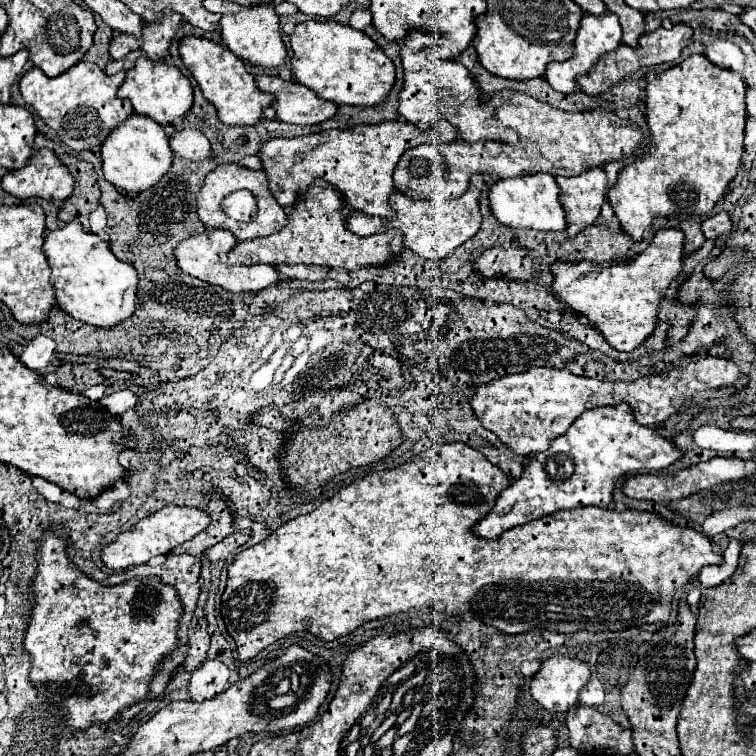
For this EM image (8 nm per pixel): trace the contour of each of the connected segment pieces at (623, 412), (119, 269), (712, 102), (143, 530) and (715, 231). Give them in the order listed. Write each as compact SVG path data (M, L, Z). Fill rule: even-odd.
M620 403L614 407L598 407L598 409L590 409L584 411L580 415L580 419L576 419L572 423L572 427L554 439L554 443L542 451L536 453L528 459L528 463L524 465L524 473L522 477L510 485L508 489L504 489L492 511L480 519L474 527L476 535L486 537L486 539L496 539L500 533L504 533L506 529L512 529L516 525L524 525L532 519L540 519L544 515L550 515L554 511L560 509L576 509L576 507L586 507L586 505L596 505L596 507L608 507L614 499L614 487L620 479L624 479L626 475L636 475L636 473L646 473L646 471L654 471L654 469L666 469L668 465L676 463L678 459L682 459L684 451L680 451L674 441L662 437L656 429L652 427L644 427L634 419L632 407L628 403Z
M70 221L64 227L50 231L44 239L44 253L52 269L56 303L62 311L82 323L104 329L116 327L134 313L138 303L138 279L134 265L120 261L106 241L84 231L78 221Z
M690 55L662 73L650 71L646 81L646 119L652 131L652 149L646 157L626 165L616 185L608 191L608 203L622 231L634 241L642 241L642 233L650 227L652 219L656 215L666 217L670 209L680 209L688 215L708 215L714 209L742 167L746 125L746 87L742 77L734 71L716 67L704 55Z
M166 505L164 509L156 511L154 515L140 519L132 529L128 529L126 533L120 533L116 537L114 543L110 543L104 551L102 551L102 561L112 569L112 571L124 571L124 569L132 569L136 565L148 563L148 559L162 555L162 553L170 553L174 547L182 545L184 541L192 539L194 535L198 535L202 529L206 529L210 523L210 515L202 509L190 509L190 507L178 507L178 505Z
M720 211L708 219L704 219L702 223L702 231L706 239L718 239L722 235L728 235L732 231L732 221L730 215L726 211Z

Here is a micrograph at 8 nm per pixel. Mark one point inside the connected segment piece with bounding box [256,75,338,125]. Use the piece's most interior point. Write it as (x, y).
(294, 103)

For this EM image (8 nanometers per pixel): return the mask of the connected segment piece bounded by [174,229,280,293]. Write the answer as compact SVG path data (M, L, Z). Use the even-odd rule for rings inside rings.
M206 229L202 235L196 235L192 239L186 239L184 243L180 243L180 247L174 249L174 257L178 261L178 267L192 275L198 277L210 285L218 285L230 293L248 293L248 291L262 291L270 285L276 285L280 281L276 267L272 265L228 265L226 263L226 255L228 251L232 251L236 247L238 239L224 231L224 229Z

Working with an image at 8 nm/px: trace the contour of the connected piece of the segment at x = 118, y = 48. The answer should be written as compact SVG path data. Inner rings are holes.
M114 35L112 43L110 43L112 59L124 59L134 49L136 49L136 37L132 37L132 35Z

